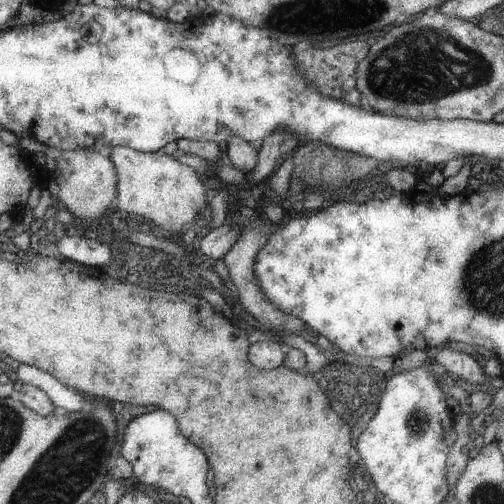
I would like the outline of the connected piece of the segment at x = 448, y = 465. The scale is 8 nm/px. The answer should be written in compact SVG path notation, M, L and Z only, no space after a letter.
M465 413L454 415L453 418L452 429L456 436L453 444L448 447L445 462L445 480L449 489L455 488L455 482L461 476L461 472L463 472L469 459L469 449L476 442L475 436L469 434L470 419Z

